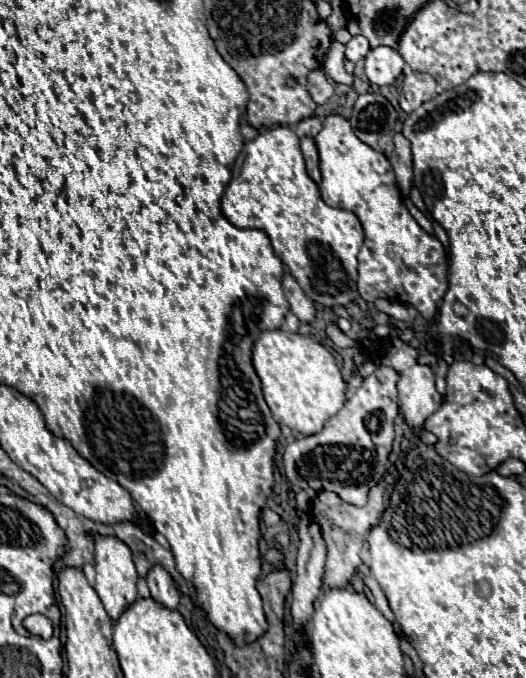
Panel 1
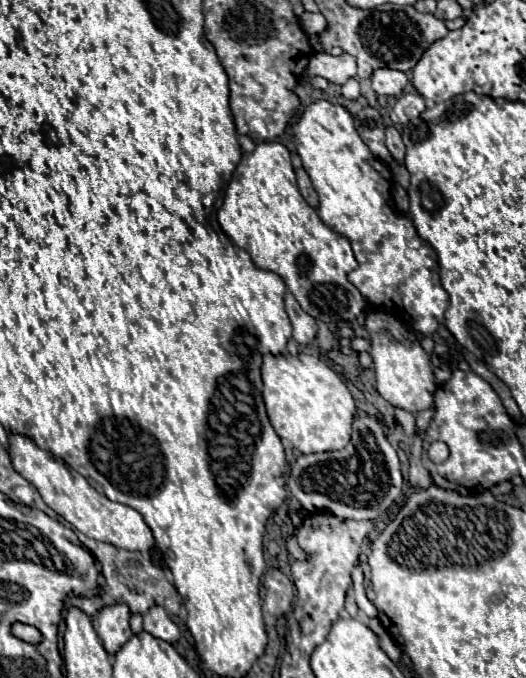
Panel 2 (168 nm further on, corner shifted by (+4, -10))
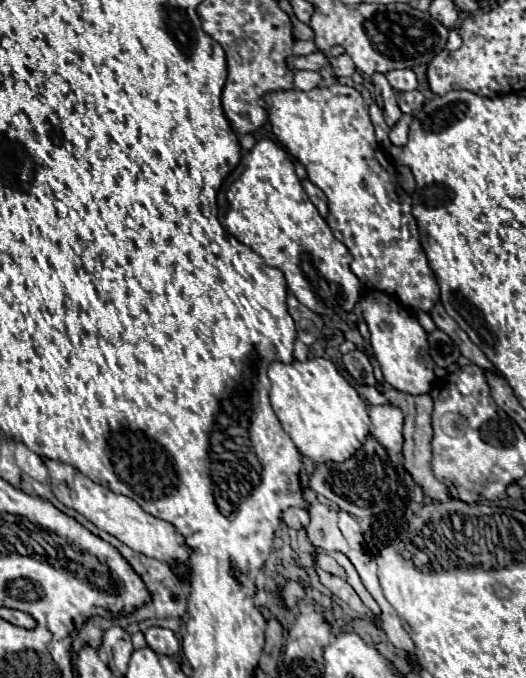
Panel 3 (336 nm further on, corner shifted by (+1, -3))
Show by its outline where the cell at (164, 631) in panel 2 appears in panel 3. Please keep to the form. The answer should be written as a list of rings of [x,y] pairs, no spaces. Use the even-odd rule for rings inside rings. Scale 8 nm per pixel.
[[[148,627],[146,633],[146,643],[156,651],[156,653],[162,653],[162,655],[176,655],[180,651],[180,641],[178,637],[174,635],[174,631],[166,629],[166,627]]]

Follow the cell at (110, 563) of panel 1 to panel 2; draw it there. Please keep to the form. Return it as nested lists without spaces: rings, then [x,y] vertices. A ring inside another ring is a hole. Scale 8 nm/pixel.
[[[125,604],[103,608],[97,614],[95,628],[97,628],[97,634],[99,634],[105,650],[111,656],[133,636],[131,628],[129,628],[129,618],[131,618],[131,614]]]

